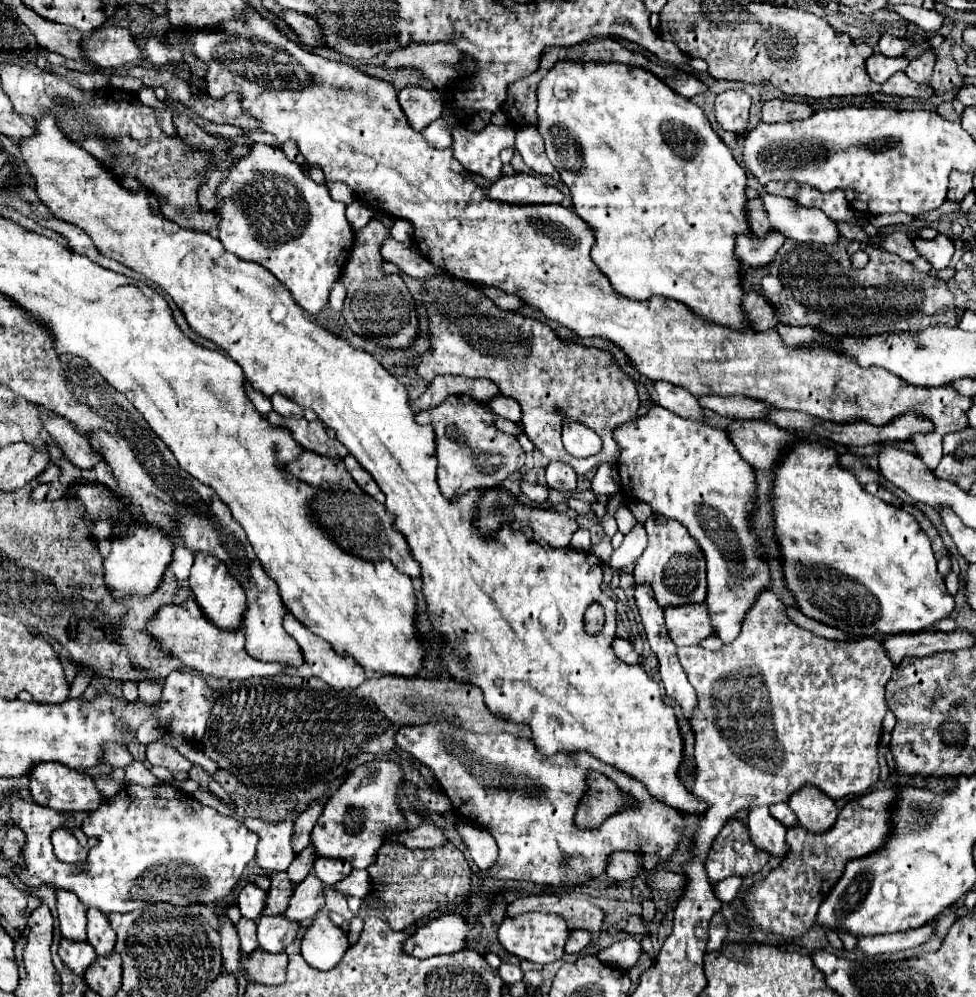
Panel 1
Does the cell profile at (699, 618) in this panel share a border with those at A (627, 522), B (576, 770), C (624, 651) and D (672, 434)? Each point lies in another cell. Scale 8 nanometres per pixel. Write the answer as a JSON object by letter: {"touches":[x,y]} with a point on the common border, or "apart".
{"A":"apart","B":"apart","C":"apart","D":{"touches":[709,617]}}

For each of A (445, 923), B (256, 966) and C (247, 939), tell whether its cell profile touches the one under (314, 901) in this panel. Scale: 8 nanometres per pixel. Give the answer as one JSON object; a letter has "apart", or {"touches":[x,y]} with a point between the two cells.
{"A":"apart","B":"apart","C":"apart"}

